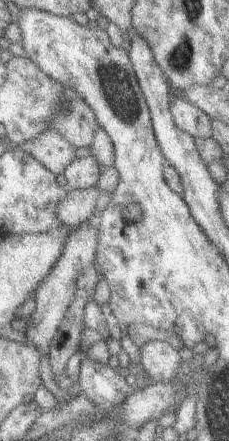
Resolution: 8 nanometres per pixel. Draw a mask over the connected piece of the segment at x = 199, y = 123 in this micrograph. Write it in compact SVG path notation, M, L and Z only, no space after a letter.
M174 95L170 104L173 123L195 139L211 138L211 118L181 96Z

